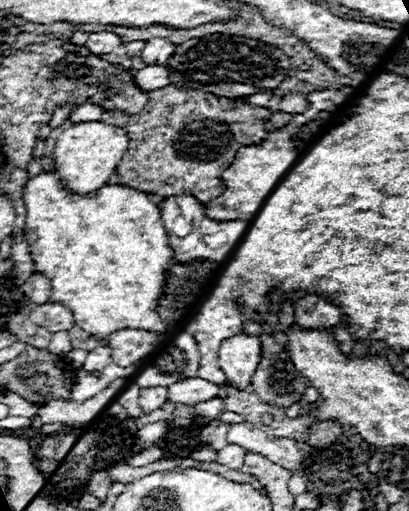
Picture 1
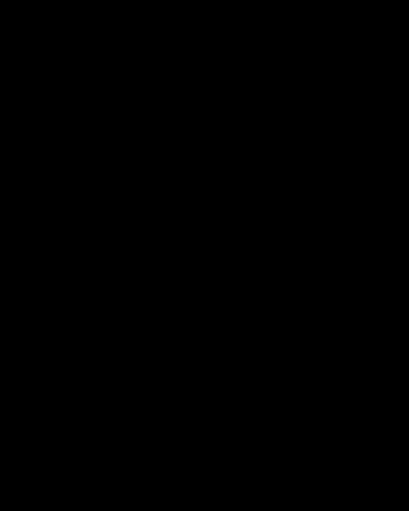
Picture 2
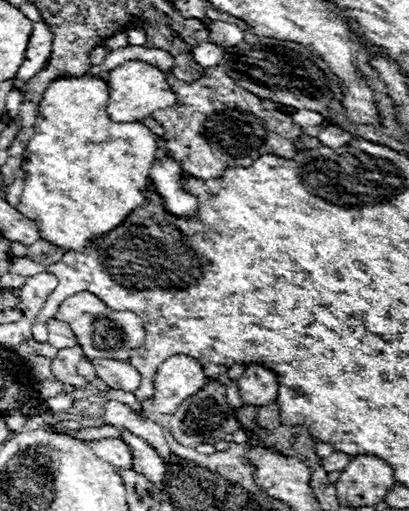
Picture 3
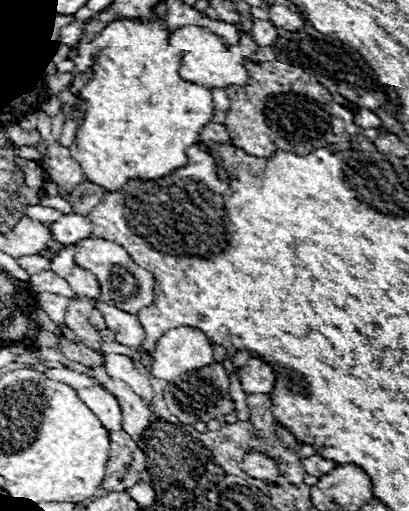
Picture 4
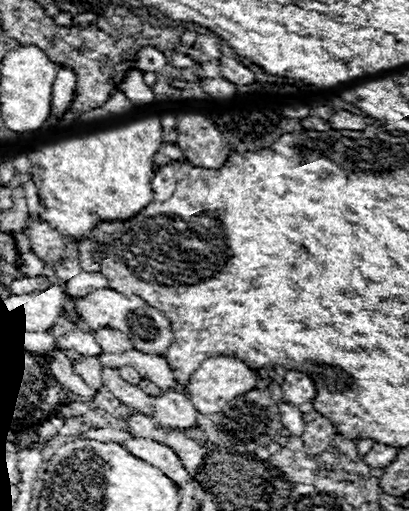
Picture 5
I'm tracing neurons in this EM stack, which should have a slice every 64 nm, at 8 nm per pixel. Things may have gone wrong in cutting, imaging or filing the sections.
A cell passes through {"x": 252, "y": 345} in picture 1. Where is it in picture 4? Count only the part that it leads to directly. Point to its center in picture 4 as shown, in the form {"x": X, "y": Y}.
{"x": 183, "y": 348}

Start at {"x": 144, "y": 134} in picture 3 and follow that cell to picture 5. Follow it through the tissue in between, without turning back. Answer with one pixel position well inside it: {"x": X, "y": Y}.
{"x": 90, "y": 155}

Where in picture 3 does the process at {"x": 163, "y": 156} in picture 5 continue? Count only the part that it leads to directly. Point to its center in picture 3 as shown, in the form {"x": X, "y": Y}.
{"x": 167, "y": 174}

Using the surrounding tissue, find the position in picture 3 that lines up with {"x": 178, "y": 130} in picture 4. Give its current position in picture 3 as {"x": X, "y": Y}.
{"x": 122, "y": 168}

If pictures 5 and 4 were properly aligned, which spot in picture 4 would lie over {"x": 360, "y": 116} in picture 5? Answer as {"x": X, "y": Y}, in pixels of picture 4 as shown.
{"x": 406, "y": 142}

